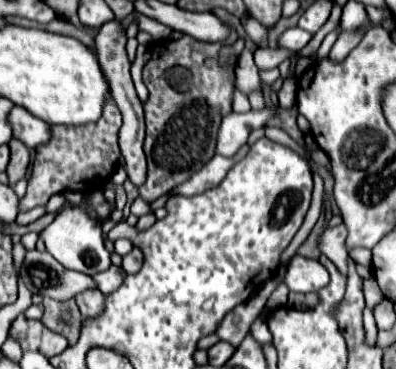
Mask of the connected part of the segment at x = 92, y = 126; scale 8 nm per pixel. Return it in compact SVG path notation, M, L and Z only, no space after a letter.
M107 98L107 106L103 106L99 122L89 122L87 126L51 126L49 142L37 146L27 194L19 202L19 208L31 210L37 206L45 206L53 194L61 194L67 190L73 192L101 190L109 182L115 168L119 166L121 156L117 144L119 128L121 128L121 114L111 98Z

